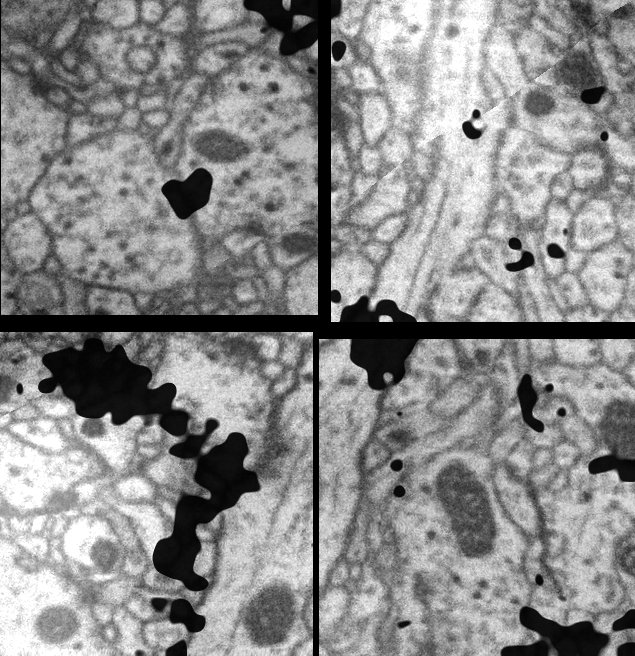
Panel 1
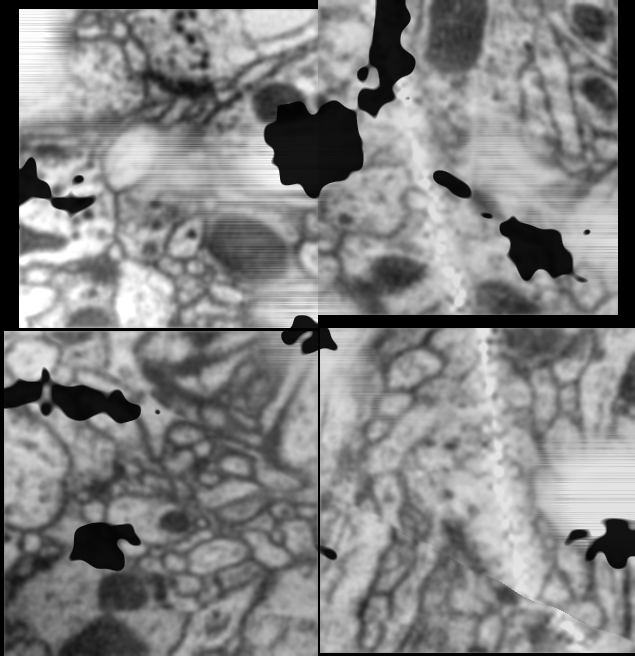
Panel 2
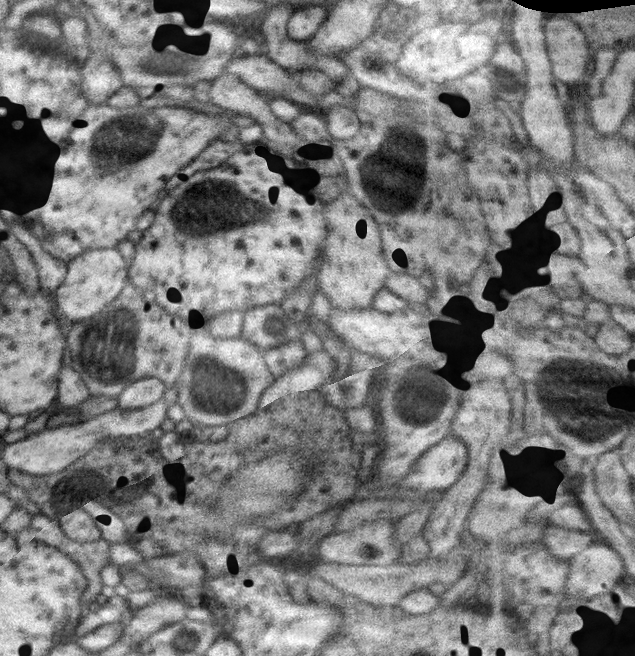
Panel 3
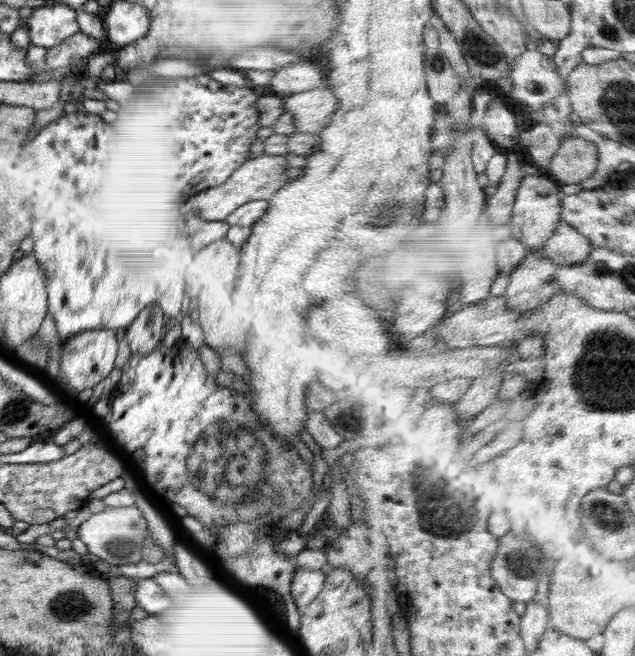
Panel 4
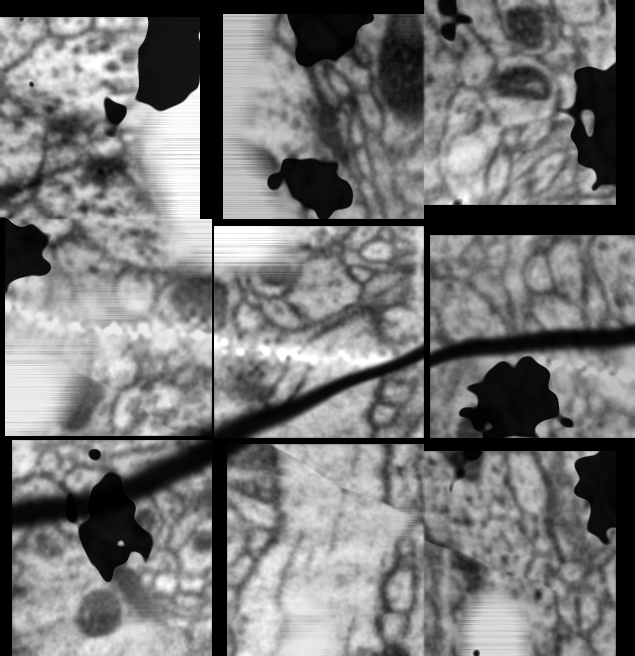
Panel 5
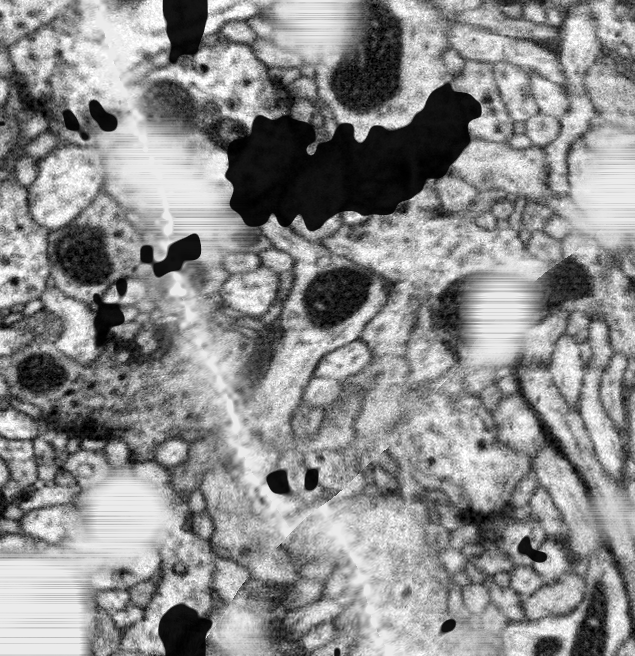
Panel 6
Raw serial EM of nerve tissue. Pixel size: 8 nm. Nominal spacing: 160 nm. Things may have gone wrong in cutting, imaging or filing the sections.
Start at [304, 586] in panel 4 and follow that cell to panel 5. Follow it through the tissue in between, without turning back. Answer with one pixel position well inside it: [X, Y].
[399, 591]

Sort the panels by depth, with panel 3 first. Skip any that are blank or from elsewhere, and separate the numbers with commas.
3, 6, 2, 5, 1, 4

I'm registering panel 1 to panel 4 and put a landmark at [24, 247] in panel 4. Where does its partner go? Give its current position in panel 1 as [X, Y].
[23, 215]

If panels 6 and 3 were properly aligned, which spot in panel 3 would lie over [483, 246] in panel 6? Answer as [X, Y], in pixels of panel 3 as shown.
[552, 334]

